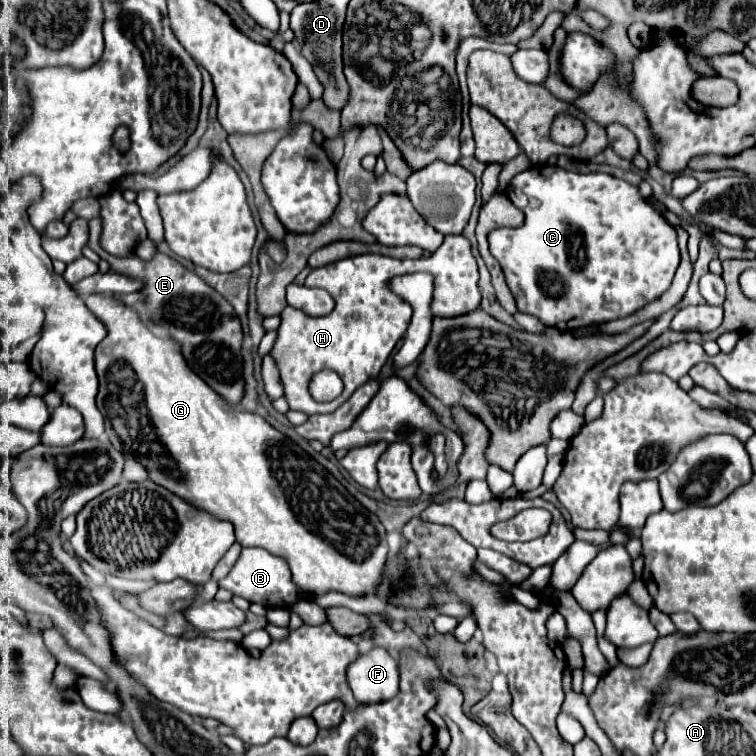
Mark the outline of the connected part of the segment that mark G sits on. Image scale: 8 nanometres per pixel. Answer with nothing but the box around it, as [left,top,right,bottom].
[84,294,388,596]

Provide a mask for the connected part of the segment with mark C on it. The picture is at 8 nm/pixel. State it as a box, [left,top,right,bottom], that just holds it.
[488,164,680,332]

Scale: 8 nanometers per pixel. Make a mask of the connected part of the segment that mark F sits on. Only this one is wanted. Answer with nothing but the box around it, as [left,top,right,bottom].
[348,648,398,704]

